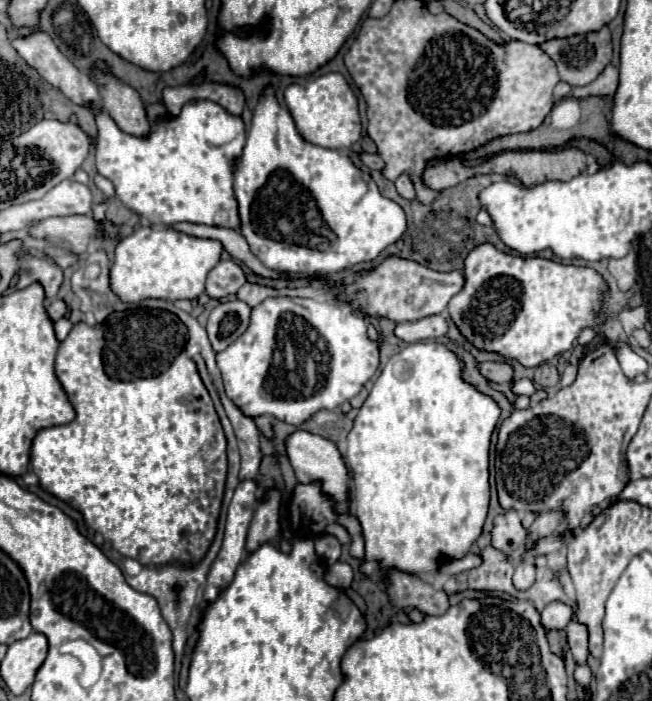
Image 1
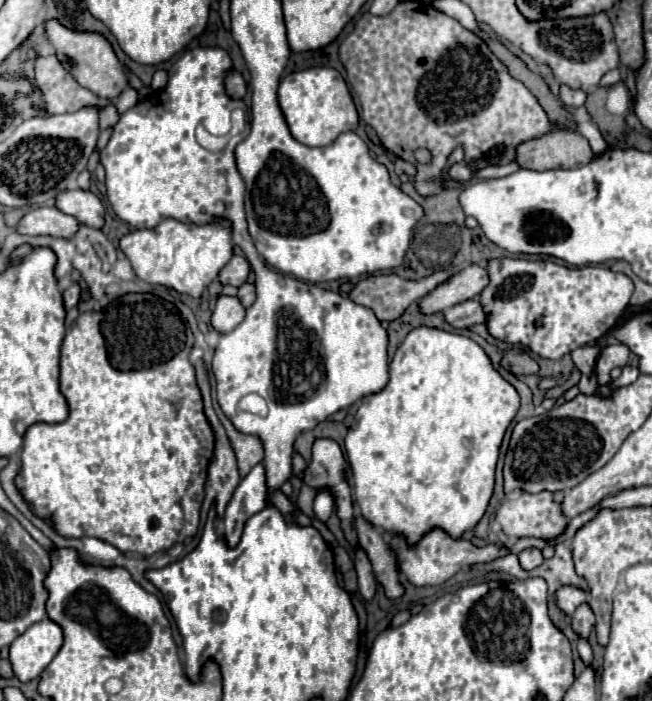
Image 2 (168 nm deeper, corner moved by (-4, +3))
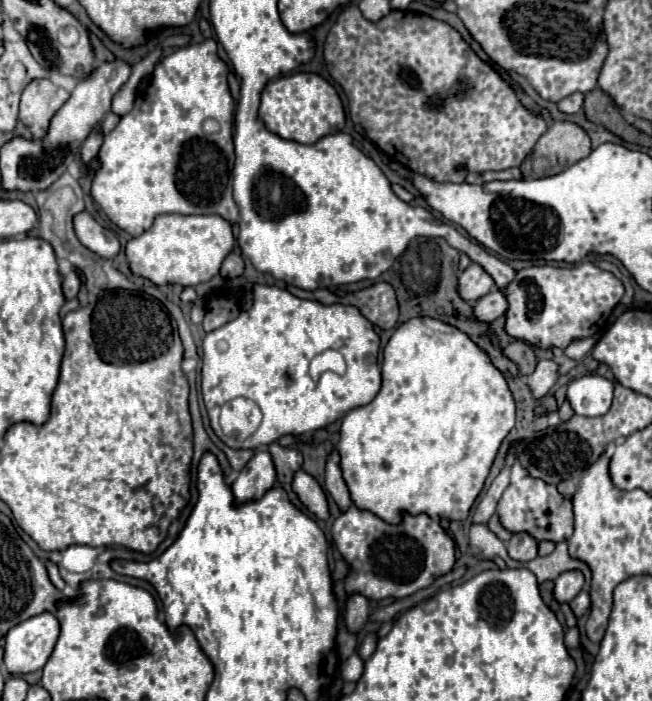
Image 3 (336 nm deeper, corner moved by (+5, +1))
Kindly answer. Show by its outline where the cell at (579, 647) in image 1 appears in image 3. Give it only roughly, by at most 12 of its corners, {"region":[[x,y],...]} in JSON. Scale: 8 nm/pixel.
{"region":[[580,592],[570,608],[576,618],[590,608],[590,596]]}

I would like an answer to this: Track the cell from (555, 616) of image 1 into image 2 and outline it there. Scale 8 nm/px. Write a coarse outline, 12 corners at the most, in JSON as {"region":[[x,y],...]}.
{"region":[[577,586],[557,590],[557,606],[573,614],[587,600],[587,592]]}

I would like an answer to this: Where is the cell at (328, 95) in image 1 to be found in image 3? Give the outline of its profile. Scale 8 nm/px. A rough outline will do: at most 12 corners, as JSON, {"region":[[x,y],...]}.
{"region":[[296,72],[270,80],[258,116],[314,144],[346,124],[336,90]]}

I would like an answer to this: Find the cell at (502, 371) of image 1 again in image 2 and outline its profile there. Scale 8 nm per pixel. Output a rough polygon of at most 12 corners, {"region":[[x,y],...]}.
{"region":[[521,348],[507,350],[501,364],[517,376],[537,374],[539,364]]}

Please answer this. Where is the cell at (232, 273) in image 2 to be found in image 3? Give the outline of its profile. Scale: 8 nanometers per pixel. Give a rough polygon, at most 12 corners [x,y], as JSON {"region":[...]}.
{"region":[[230,252],[222,264],[220,276],[232,280],[244,272],[244,260]]}

